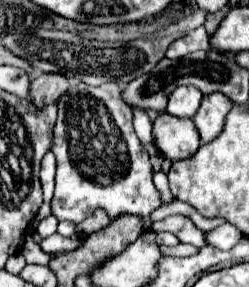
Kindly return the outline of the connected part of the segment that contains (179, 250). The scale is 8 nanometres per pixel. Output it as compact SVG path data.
M177 244L173 248L167 248L167 246L161 246L161 252L163 254L169 254L169 256L193 256L197 254L199 250L195 246L189 246L189 244Z

